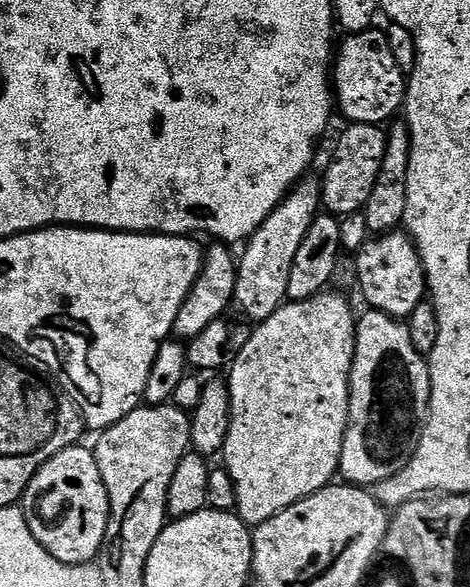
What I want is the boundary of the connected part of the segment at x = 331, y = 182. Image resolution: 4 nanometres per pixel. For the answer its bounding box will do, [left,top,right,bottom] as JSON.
[320,123,387,219]

